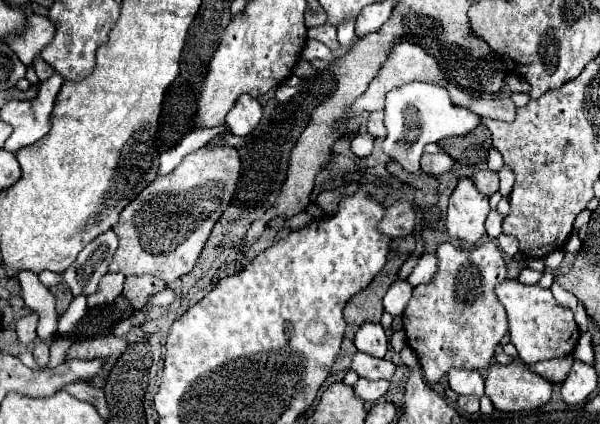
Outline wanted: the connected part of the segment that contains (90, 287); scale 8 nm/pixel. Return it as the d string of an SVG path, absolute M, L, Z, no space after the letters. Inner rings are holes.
M106 231L80 251L72 267L64 271L64 283L74 295L92 295L96 291L100 277L108 271L108 263L112 261L116 247L118 237L112 231Z

